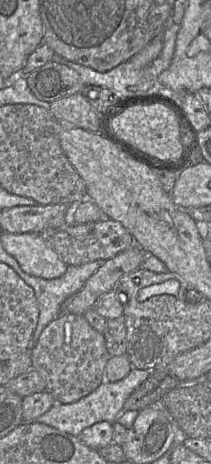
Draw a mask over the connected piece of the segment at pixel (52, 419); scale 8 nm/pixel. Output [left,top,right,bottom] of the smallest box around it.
[36,371,150,436]

